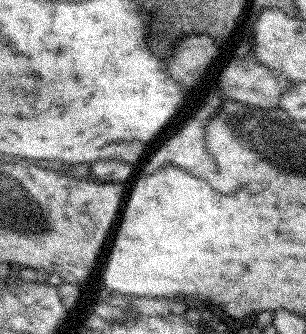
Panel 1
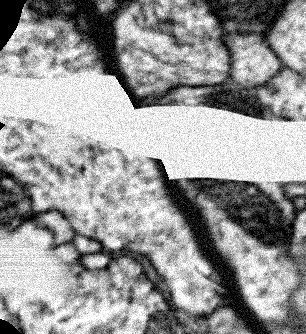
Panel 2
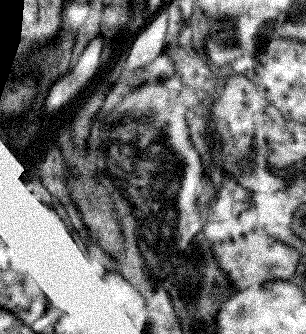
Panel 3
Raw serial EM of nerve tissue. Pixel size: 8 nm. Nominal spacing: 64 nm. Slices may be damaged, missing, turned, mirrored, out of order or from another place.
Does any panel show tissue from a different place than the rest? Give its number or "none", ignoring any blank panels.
3

